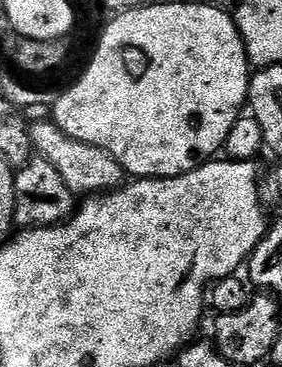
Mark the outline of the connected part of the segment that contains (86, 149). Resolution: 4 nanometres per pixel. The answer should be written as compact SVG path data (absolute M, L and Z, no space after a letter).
M53 120L30 124L29 133L34 150L40 157L47 159L55 171L59 171L59 175L63 175L63 183L67 183L69 190L78 198L120 189L126 180L124 167L110 153L91 143L79 143L79 139L67 135L67 131L63 131Z

